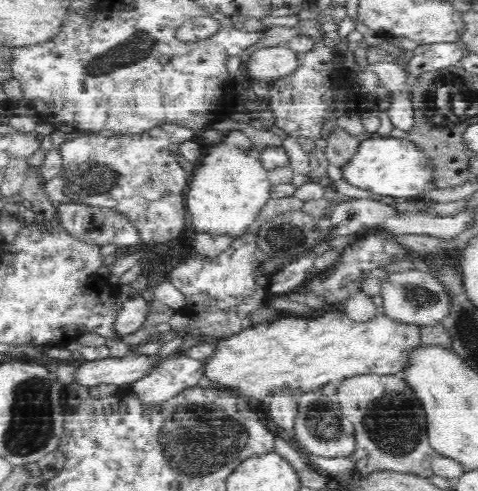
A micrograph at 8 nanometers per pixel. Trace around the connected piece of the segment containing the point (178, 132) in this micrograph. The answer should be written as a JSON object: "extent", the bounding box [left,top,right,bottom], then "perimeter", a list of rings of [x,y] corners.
{"extent":[44,125,194,245],"perimeter":[[[166,125],[141,135],[122,135],[110,132],[77,136],[59,144],[62,157],[62,172],[49,182],[44,182],[45,191],[51,199],[60,202],[79,202],[93,206],[115,209],[124,214],[137,228],[140,243],[155,245],[180,236],[185,228],[187,172],[179,166],[176,156],[171,154],[169,144],[192,140],[194,133],[184,127]]]}

